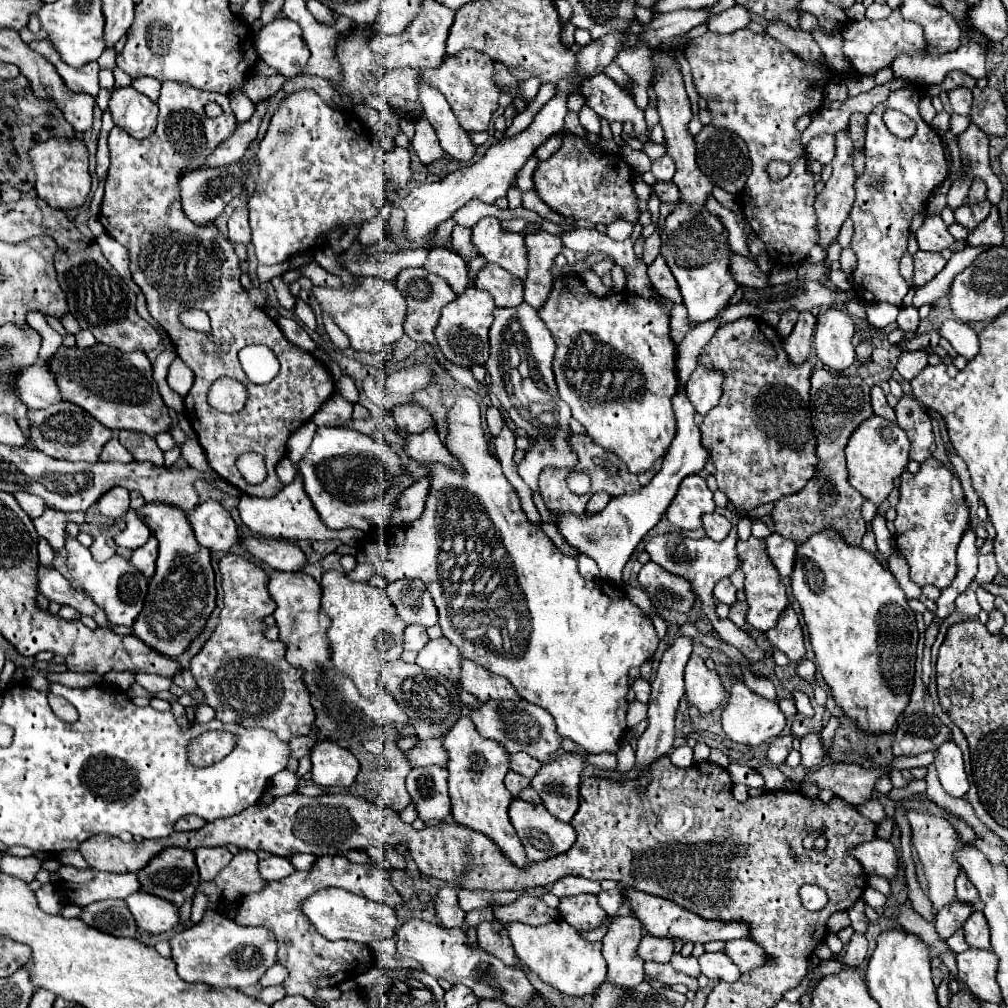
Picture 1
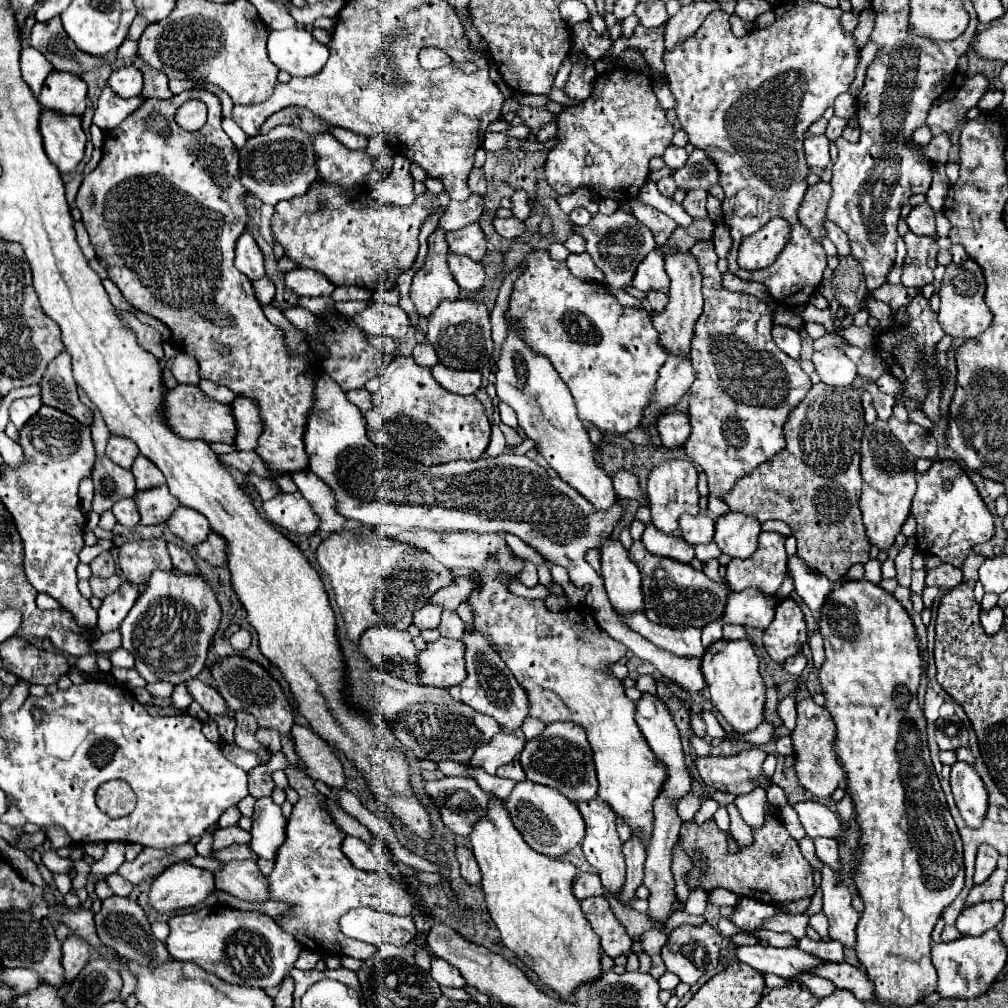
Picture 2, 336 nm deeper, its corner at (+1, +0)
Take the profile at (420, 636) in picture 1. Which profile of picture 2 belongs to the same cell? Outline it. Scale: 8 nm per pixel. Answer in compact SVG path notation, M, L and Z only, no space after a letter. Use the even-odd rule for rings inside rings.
M424 605L418 613L414 613L414 625L424 631L424 629L436 629L440 625L440 615L442 609L434 605Z

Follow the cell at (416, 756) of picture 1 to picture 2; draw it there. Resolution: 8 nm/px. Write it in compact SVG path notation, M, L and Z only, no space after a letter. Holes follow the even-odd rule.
M498 733L498 737L494 737L494 741L478 747L478 749L474 751L474 755L472 755L466 763L462 763L462 765L464 765L464 767L472 767L472 769L480 767L480 769L484 769L486 773L494 775L500 765L506 765L506 763L510 763L514 757L518 757L518 753L522 751L524 743L526 743L526 741L520 739L520 737L516 737L516 735Z

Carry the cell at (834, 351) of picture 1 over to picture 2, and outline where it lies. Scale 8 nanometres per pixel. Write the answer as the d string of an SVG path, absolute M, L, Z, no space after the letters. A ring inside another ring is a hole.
M838 347L814 351L812 363L826 385L850 385L856 379L856 365Z

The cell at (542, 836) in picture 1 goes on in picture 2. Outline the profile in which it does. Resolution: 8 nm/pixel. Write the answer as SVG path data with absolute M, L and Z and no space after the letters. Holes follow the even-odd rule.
M522 781L514 787L514 793L510 793L504 805L514 821L514 827L522 833L526 843L542 855L558 859L584 839L584 821L578 813L578 807L572 801L566 801L566 797L560 793L554 793L554 789L534 785L532 781Z

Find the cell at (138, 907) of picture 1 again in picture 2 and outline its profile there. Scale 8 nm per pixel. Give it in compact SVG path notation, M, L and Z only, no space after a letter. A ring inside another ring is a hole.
M182 861L170 865L154 879L148 891L148 905L158 913L170 913L184 907L196 907L212 891L214 875Z

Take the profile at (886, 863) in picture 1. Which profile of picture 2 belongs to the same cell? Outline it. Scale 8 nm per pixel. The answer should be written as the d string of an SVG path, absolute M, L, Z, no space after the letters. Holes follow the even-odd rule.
M798 801L792 805L792 809L798 813L800 823L808 837L838 839L844 835L840 817L836 813L832 813L826 805L816 803L816 801Z

